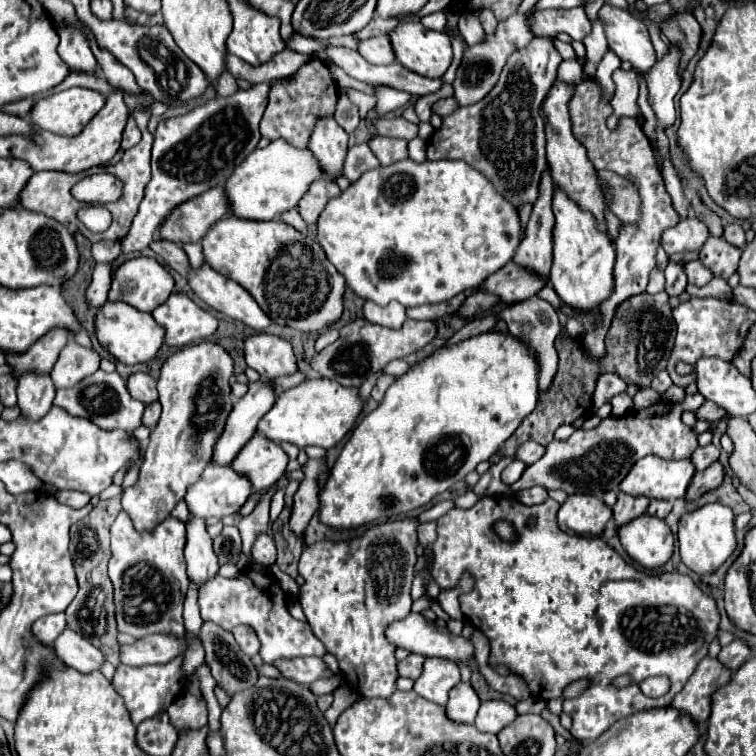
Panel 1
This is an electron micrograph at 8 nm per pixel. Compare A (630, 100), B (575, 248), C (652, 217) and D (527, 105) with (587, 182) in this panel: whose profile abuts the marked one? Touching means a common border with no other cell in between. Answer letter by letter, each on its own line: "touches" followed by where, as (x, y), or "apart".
A: apart
B: touches (581, 207)
C: touches (574, 134)
D: touches (543, 124)

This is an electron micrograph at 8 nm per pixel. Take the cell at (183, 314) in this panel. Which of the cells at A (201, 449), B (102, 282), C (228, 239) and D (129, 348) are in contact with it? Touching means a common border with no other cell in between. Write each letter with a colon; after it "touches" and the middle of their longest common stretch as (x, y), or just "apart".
A: touches (195, 342)
B: apart
C: apart
D: touches (159, 324)

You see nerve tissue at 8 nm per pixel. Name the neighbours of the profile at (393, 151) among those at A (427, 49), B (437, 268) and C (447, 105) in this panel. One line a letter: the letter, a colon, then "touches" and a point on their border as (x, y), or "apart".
A: apart
B: touches (393, 162)
C: apart

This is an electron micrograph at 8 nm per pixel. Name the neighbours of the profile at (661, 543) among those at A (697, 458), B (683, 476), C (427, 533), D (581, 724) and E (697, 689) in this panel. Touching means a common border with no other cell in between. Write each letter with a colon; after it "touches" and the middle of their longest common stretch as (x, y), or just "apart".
A: apart
B: apart
C: apart
D: touches (650, 571)
E: apart

